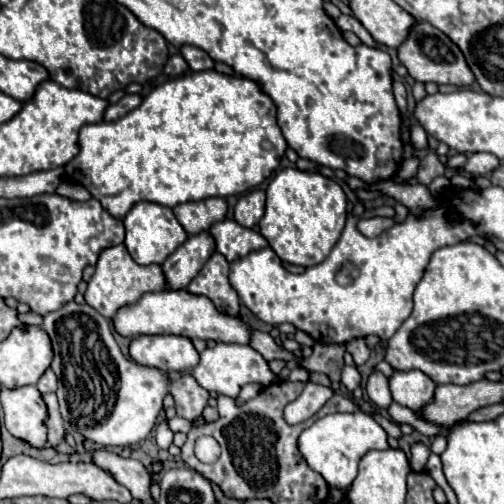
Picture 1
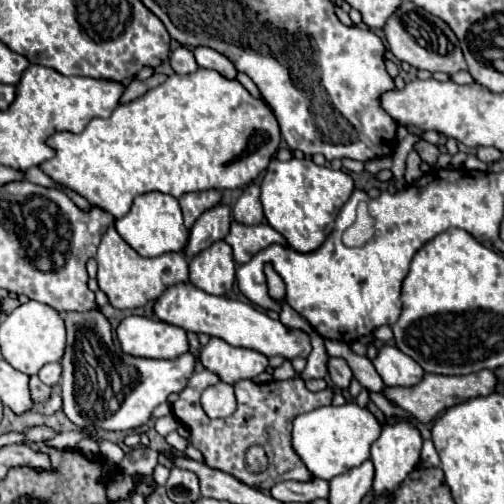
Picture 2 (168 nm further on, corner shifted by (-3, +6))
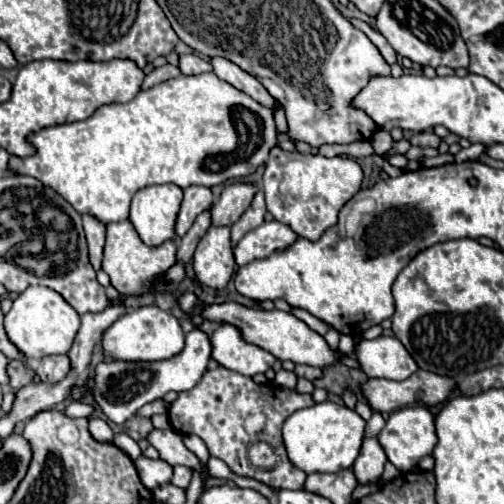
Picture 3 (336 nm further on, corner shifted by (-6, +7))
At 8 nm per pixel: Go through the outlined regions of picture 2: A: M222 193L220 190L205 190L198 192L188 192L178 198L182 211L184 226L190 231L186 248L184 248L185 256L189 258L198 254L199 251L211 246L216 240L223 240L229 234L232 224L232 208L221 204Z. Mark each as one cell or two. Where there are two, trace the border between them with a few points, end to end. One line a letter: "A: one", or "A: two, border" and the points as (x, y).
A: two, border (219, 203), (207, 209), (194, 222), (191, 230)

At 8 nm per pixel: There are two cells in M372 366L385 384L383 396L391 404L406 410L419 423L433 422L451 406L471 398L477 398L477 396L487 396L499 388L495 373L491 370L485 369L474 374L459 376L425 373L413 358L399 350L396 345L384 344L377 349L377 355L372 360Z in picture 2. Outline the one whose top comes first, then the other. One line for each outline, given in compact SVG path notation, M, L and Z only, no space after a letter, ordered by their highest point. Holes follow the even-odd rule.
M384 344L377 349L372 366L384 384L391 387L415 386L425 375L423 368L396 345Z
M485 369L474 374L459 376L425 373L423 378L420 378L419 383L415 383L415 386L391 387L385 385L382 394L391 404L399 406L414 416L419 423L430 423L451 406L471 398L477 398L477 396L487 396L498 388L499 383L497 383L494 371Z

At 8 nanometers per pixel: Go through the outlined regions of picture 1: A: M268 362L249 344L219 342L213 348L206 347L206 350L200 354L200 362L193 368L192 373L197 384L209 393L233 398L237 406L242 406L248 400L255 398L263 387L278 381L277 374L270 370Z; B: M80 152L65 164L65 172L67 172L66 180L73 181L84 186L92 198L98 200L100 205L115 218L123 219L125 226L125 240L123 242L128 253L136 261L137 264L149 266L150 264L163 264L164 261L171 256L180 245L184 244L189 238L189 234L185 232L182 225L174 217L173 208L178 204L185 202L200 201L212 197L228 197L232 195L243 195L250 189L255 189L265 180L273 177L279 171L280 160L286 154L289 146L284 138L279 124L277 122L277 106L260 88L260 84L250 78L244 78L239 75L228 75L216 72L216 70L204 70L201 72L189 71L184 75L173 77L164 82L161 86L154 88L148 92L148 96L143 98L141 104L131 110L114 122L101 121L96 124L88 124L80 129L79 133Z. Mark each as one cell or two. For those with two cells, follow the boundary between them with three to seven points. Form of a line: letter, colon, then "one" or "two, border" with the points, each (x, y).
A: two, border (263, 386), (257, 382), (246, 383), (239, 390), (235, 398)
B: two, border (172, 209), (154, 201), (141, 200), (127, 212), (123, 219)

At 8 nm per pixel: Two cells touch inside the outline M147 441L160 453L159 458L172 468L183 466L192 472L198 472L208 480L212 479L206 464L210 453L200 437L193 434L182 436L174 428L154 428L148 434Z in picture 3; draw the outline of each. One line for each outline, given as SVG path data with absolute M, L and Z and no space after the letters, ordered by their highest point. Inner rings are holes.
M154 428L147 436L149 445L157 449L159 458L166 461L172 468L183 466L192 472L198 472L208 480L212 479L205 462L198 459L182 442L182 434L174 428L159 430Z
M193 434L184 435L182 436L182 442L189 451L192 451L192 453L198 457L198 459L207 463L208 458L210 458L210 453L200 437Z

